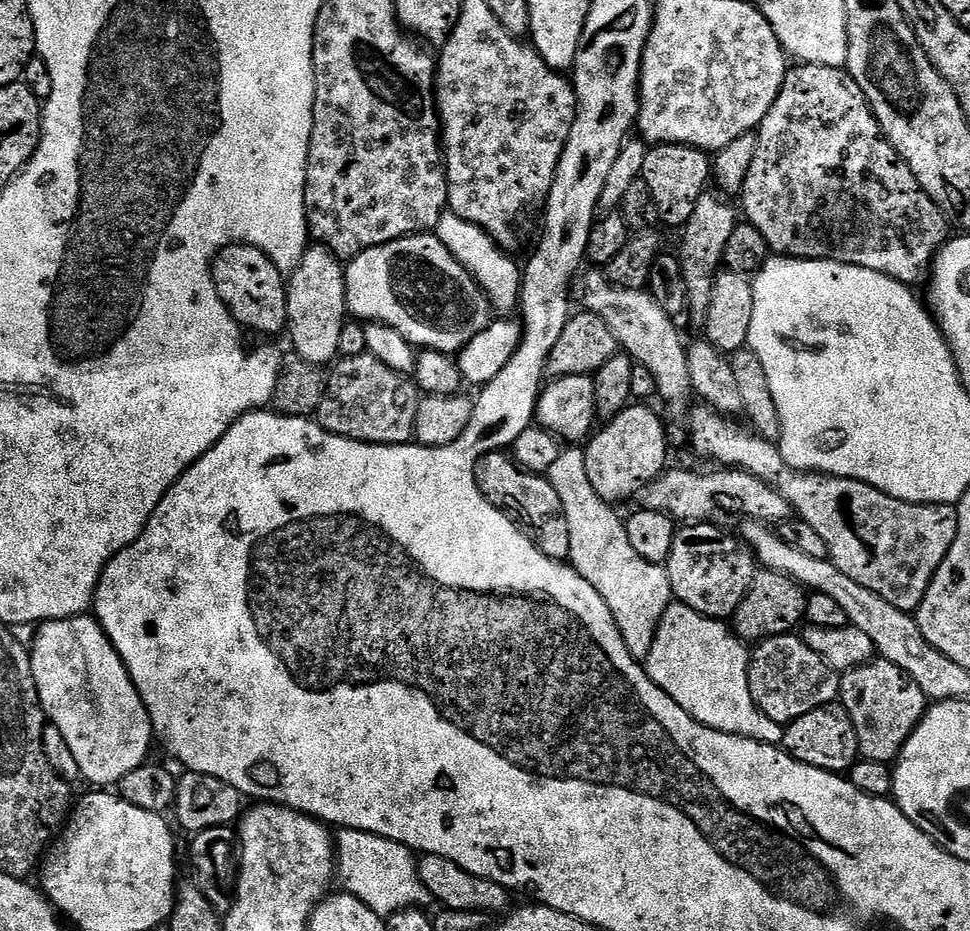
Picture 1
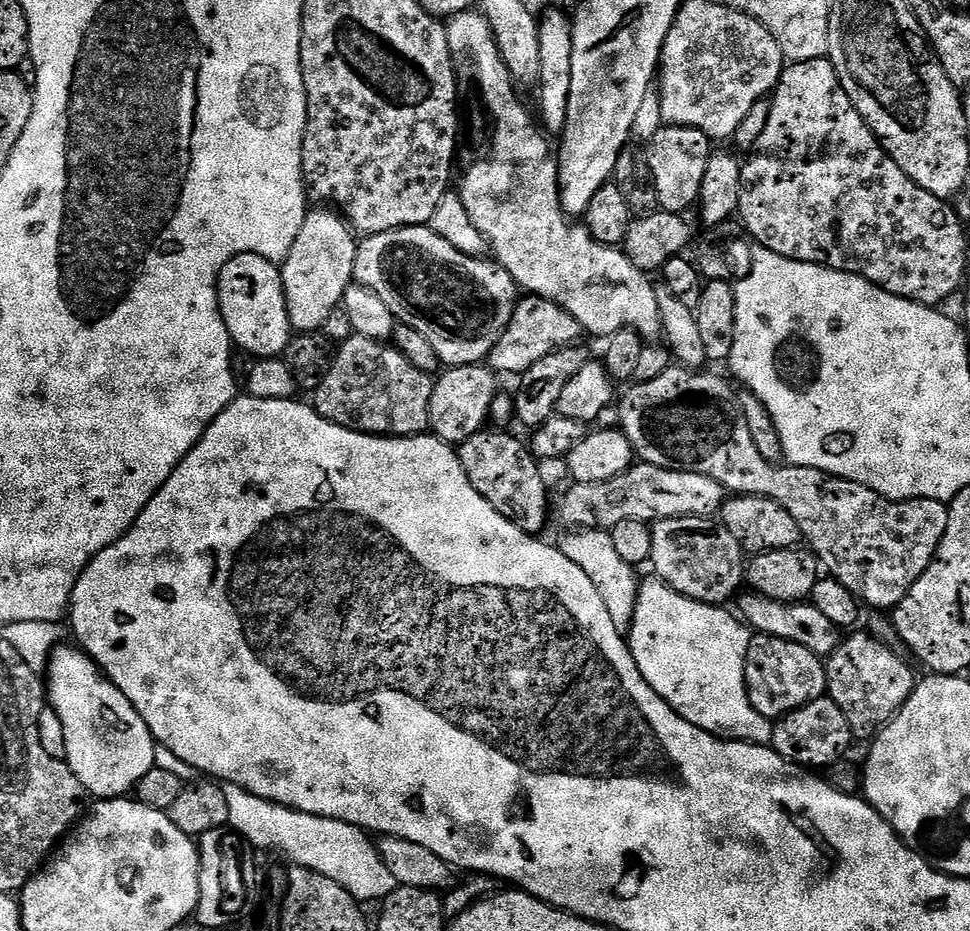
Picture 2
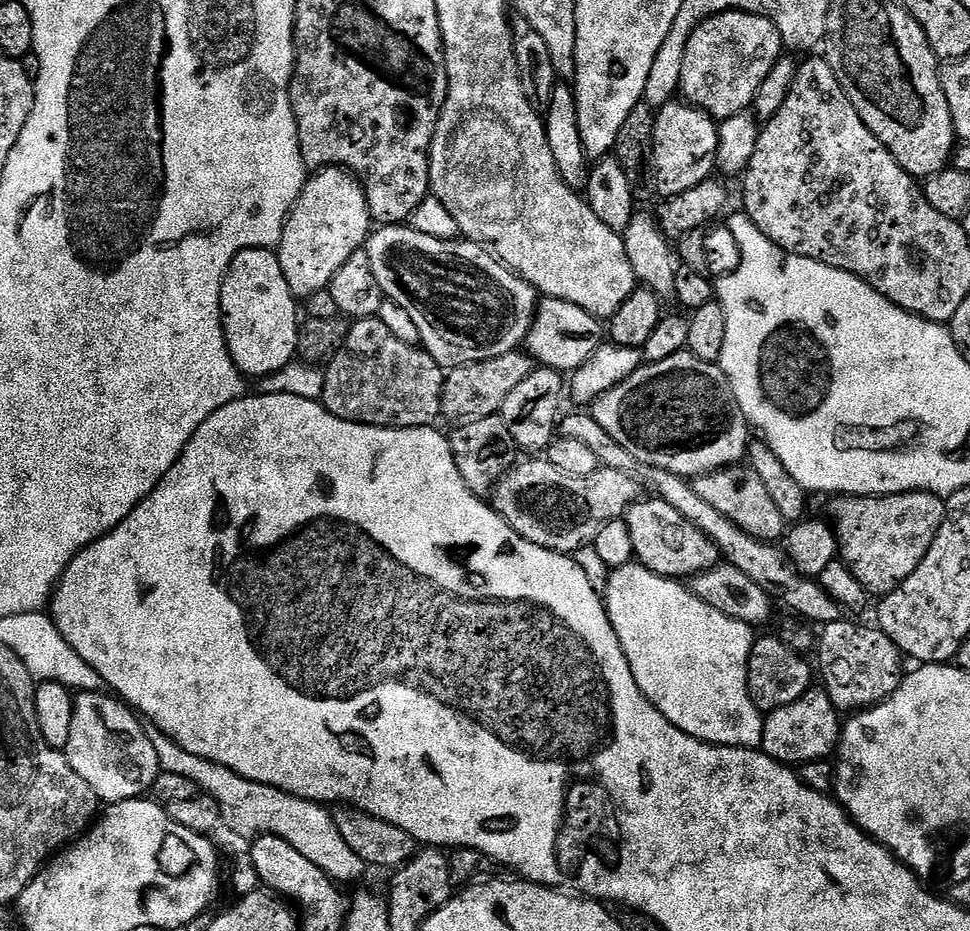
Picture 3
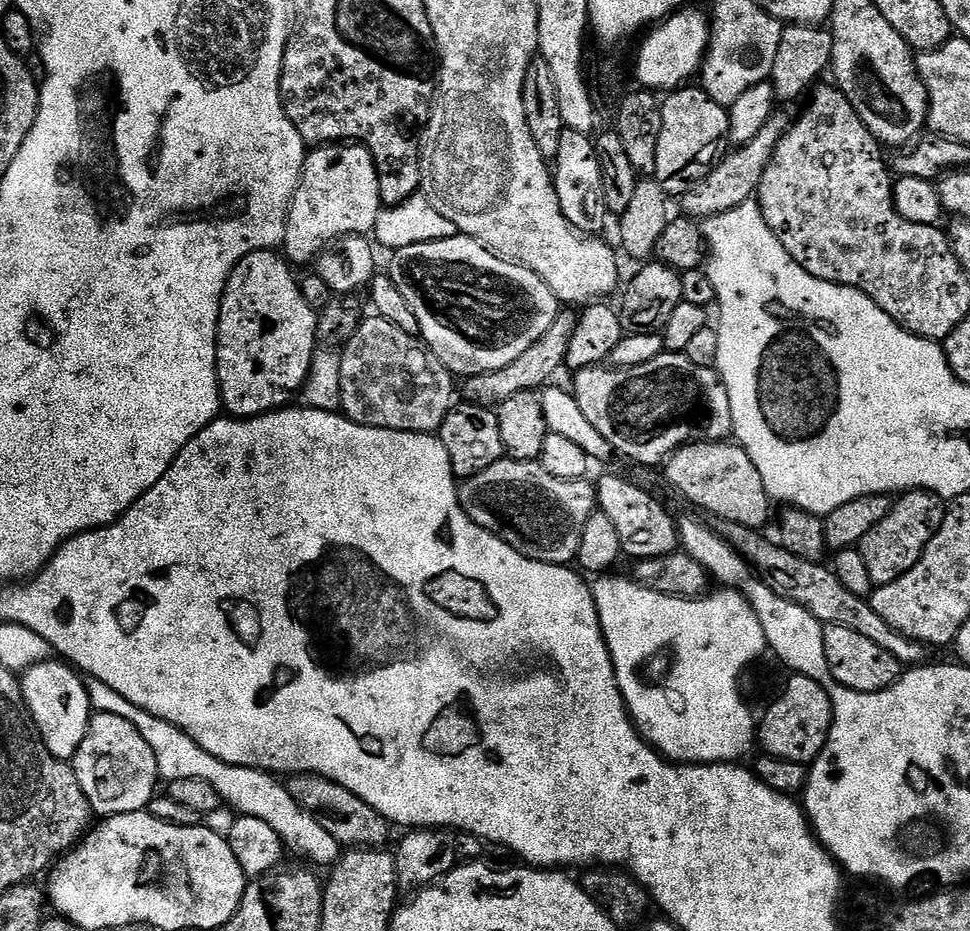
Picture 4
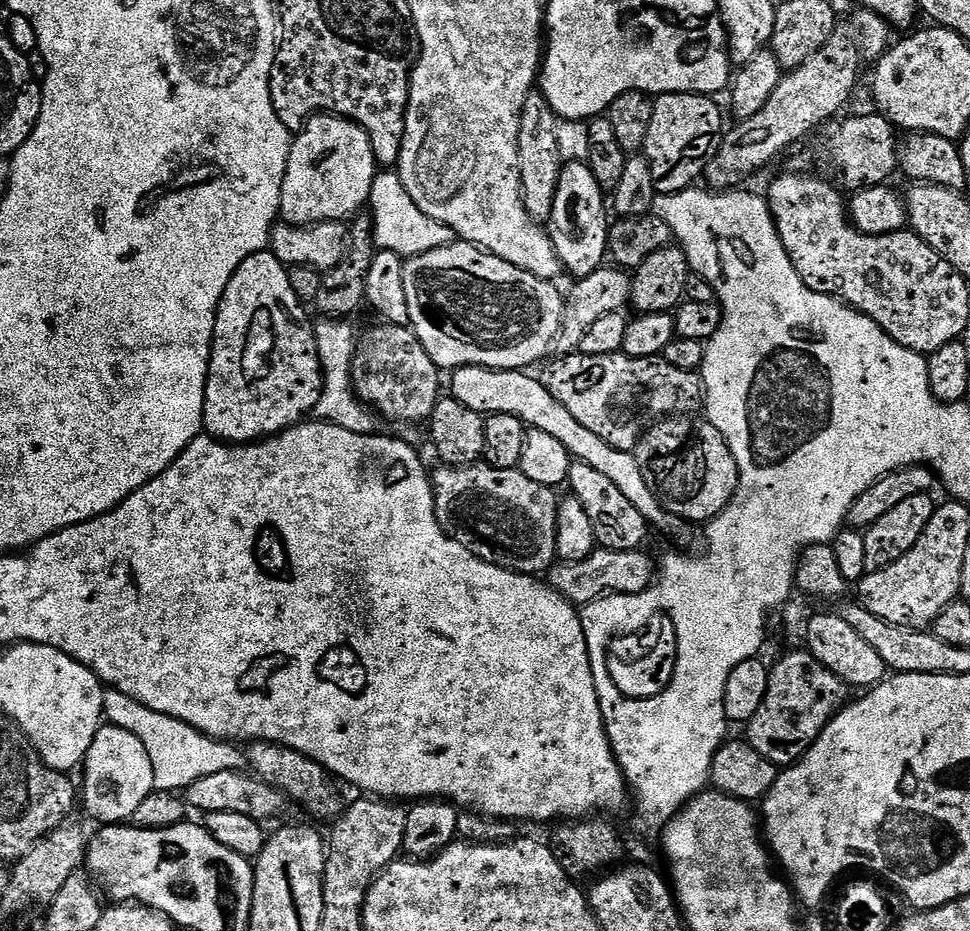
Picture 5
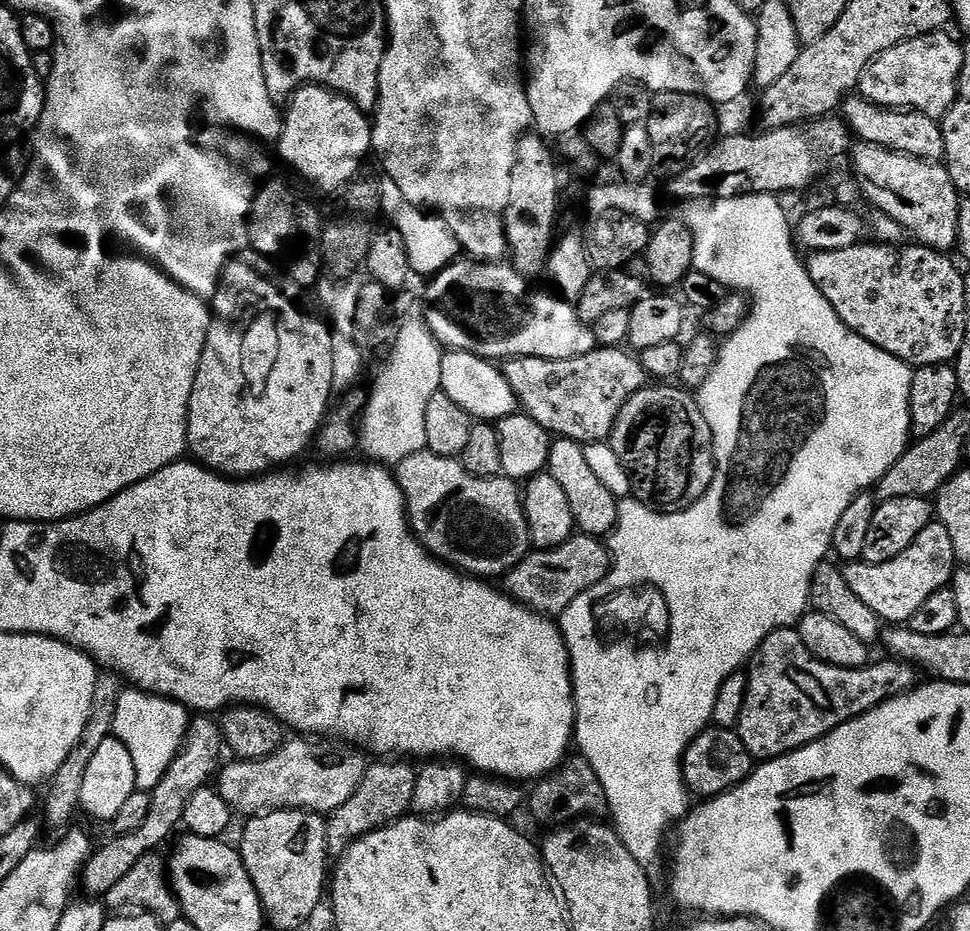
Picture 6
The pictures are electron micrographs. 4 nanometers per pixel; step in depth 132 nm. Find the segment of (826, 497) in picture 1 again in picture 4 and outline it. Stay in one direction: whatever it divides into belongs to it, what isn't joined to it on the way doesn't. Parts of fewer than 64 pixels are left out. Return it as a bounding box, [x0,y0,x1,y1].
[570,351,945,585]

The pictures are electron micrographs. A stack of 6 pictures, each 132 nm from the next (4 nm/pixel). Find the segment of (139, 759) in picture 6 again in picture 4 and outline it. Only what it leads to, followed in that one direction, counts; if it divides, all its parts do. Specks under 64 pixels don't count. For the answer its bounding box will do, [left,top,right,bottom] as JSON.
[88,679,342,866]

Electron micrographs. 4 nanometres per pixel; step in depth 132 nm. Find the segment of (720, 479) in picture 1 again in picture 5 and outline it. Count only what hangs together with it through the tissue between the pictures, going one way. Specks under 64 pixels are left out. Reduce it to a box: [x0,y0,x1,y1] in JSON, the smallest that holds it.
[430,462,561,574]

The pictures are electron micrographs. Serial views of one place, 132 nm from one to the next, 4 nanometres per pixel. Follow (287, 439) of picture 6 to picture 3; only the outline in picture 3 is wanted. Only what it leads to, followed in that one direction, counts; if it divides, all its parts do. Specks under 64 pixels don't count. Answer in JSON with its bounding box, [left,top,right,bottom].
[220,248,301,377]

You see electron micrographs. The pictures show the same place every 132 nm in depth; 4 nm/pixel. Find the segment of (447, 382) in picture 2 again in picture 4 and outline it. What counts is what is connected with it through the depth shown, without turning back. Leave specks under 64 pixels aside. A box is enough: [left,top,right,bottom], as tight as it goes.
[462,310,577,406]

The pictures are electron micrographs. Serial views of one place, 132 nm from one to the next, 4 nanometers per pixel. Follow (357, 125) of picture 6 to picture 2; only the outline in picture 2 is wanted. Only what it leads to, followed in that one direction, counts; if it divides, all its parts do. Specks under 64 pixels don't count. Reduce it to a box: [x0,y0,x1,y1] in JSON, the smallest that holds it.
[280,206,357,333]

